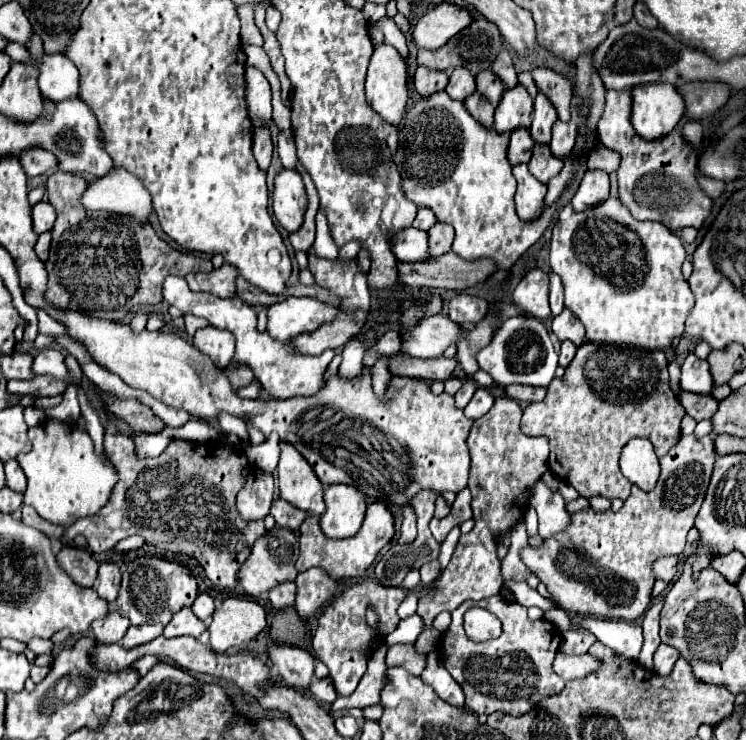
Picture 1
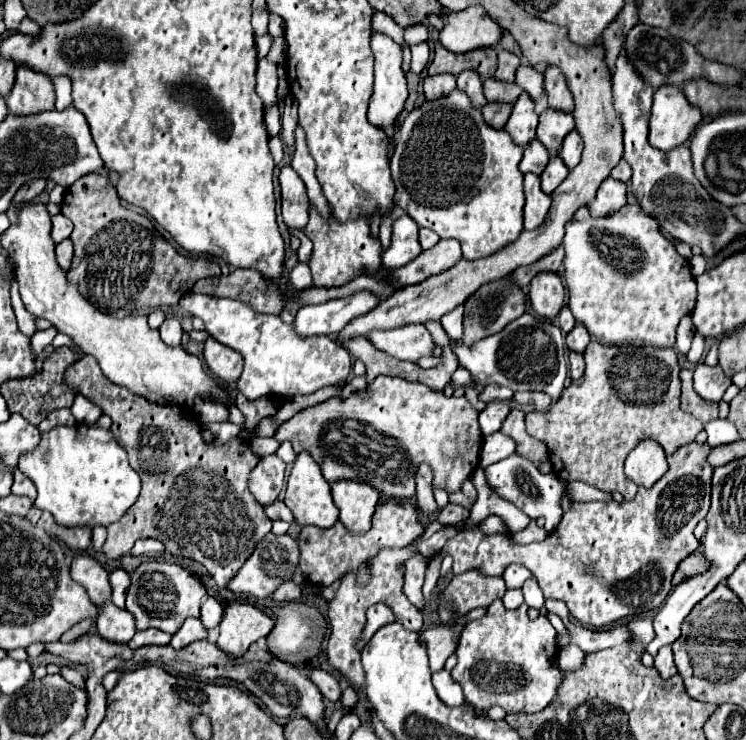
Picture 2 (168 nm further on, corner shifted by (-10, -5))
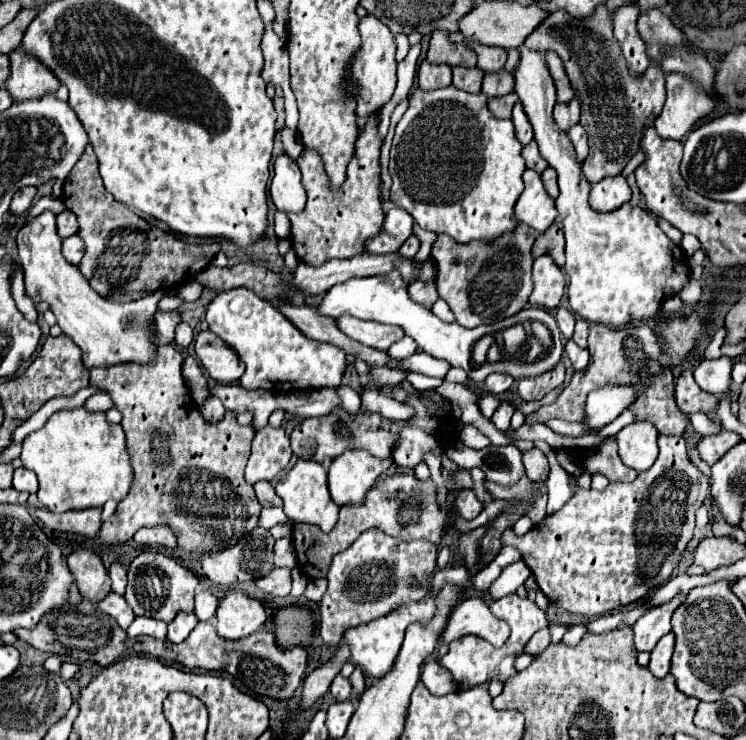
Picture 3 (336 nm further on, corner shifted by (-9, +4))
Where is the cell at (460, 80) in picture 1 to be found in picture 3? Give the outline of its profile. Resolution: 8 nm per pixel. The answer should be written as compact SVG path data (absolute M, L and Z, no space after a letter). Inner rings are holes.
M455 66L453 68L453 86L457 86L459 90L467 90L467 92L481 92L481 82L483 82L483 74L479 68L463 68L463 66Z

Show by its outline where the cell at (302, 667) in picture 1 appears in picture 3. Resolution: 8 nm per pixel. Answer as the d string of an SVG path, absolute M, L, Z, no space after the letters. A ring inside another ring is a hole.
M341 674L333 678L331 686L329 686L329 692L335 696L335 700L343 702L343 700L349 700L349 694L351 694L351 682L347 678L343 678Z

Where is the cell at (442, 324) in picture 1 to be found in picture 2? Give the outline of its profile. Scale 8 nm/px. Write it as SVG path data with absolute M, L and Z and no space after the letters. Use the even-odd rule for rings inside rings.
M406 325L390 331L372 331L366 335L366 339L380 351L404 361L418 361L420 357L430 355L434 349L434 341L424 325Z

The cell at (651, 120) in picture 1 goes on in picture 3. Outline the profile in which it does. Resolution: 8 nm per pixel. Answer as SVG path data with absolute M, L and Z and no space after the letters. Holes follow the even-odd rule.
M667 74L667 100L661 114L655 118L655 128L661 138L683 140L693 130L699 118L707 116L715 102L705 92L697 90L695 82L681 74Z

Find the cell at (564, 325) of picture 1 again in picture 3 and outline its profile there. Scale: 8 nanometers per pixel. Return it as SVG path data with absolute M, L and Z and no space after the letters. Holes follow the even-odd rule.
M579 318L577 324L575 324L575 332L573 332L573 342L579 346L579 348L587 348L587 334L589 334L589 324Z

